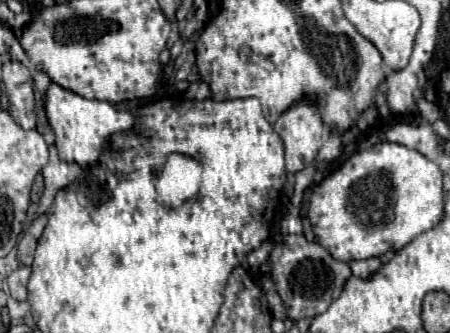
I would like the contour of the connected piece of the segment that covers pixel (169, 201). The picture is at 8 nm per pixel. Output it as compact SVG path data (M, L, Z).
M179 152L169 154L159 172L157 202L169 208L181 208L199 190L201 172L203 166L197 158Z

